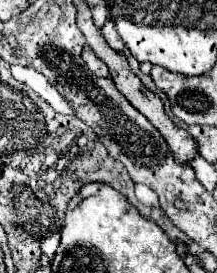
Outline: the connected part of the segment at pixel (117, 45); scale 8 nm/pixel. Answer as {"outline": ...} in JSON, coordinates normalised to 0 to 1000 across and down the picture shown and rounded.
{"outline":[[[498,70],[498,77],[488,77],[488,92],[470,99],[470,128],[479,128],[488,158],[498,158],[525,187],[544,187],[544,194],[562,194],[562,187],[571,187],[562,143],[544,136],[544,121],[535,121],[535,106],[525,106],[525,77],[516,77],[516,70]]]}

